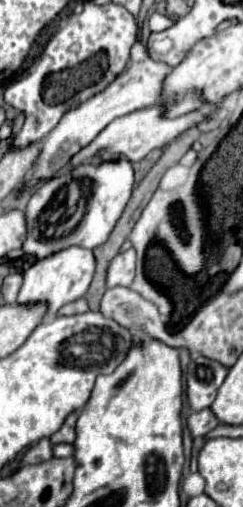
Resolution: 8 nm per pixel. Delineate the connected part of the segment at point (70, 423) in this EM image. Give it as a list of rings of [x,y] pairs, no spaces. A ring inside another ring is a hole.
[[[78,411],[70,413],[64,421],[64,425],[50,437],[50,441],[56,445],[56,443],[72,443],[74,437],[76,437],[76,419],[78,419]]]

